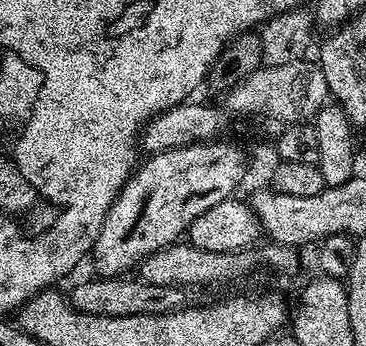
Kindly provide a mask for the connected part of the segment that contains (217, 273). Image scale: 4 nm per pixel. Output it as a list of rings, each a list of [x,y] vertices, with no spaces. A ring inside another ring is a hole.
[[[179,241],[148,256],[143,263],[138,264],[136,275],[148,285],[183,289],[206,287],[209,283],[230,283],[241,271],[250,271],[257,263],[270,271],[290,271],[297,265],[298,255],[299,252],[295,248],[273,241],[263,242],[257,250],[247,249],[228,253],[212,253],[212,249],[196,249],[189,241]]]

